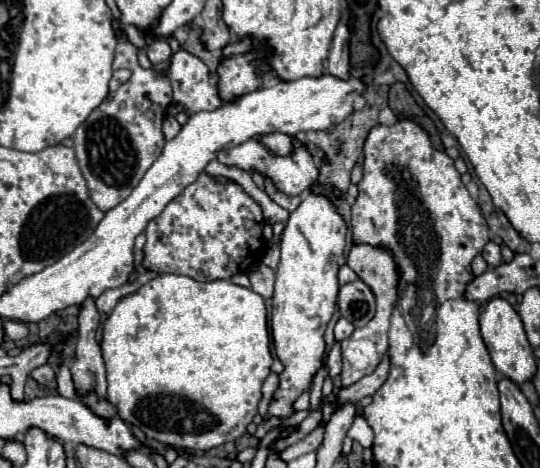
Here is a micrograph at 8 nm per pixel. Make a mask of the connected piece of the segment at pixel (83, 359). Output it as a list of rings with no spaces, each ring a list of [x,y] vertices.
[[[88,297],[80,305],[78,313],[78,345],[72,363],[72,377],[76,389],[94,389],[98,397],[106,397],[106,369],[102,351],[96,341],[96,329],[100,325],[100,311],[94,297]]]

